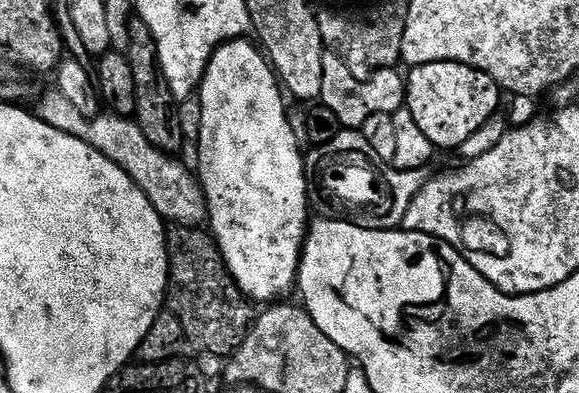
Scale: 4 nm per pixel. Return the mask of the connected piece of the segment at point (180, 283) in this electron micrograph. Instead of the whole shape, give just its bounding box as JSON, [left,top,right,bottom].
[166,227,256,358]

